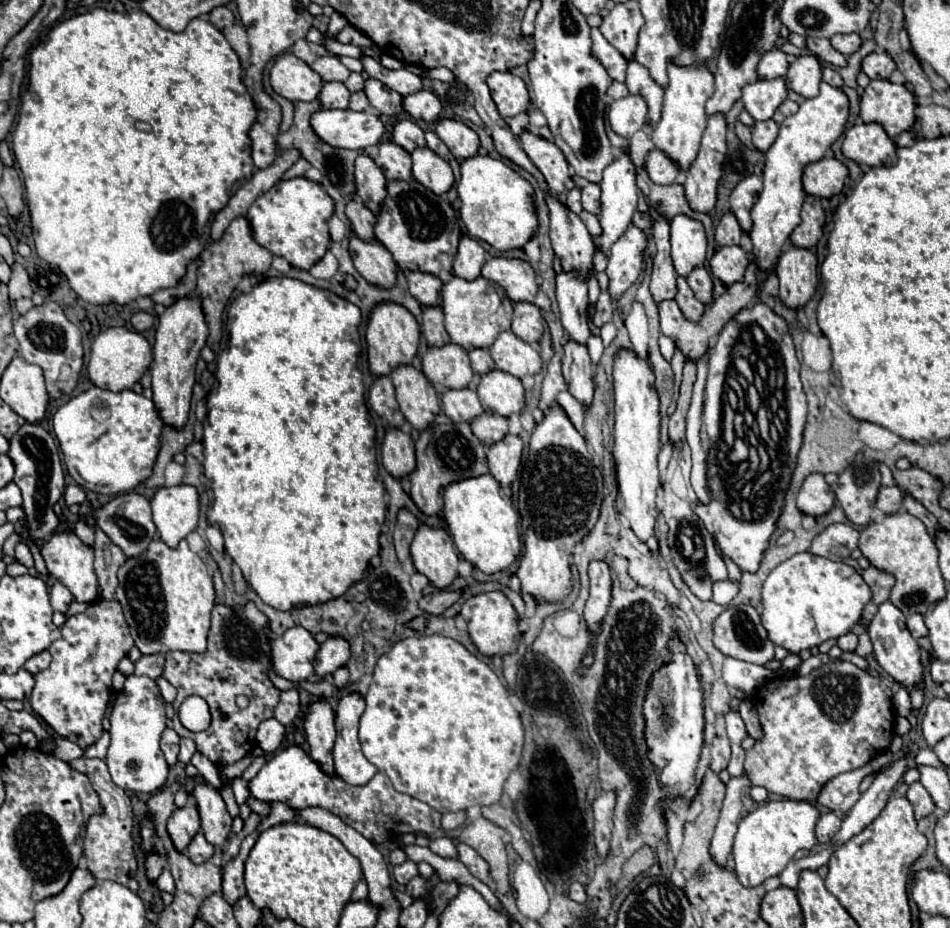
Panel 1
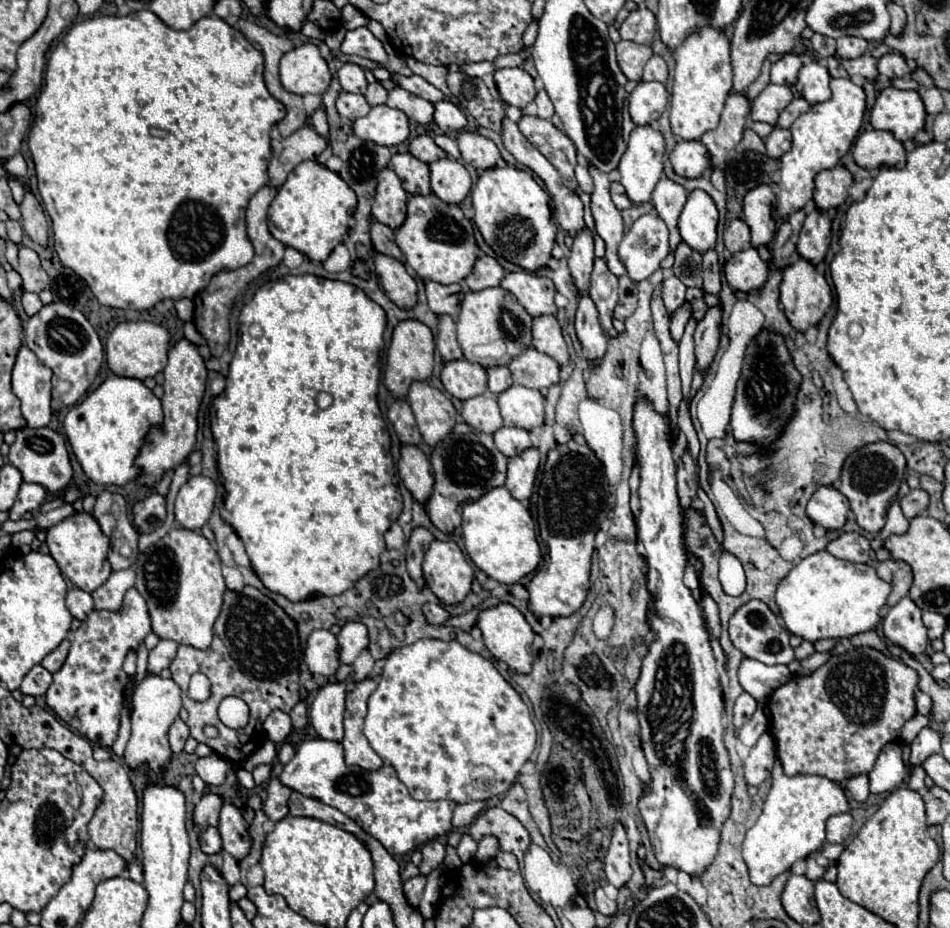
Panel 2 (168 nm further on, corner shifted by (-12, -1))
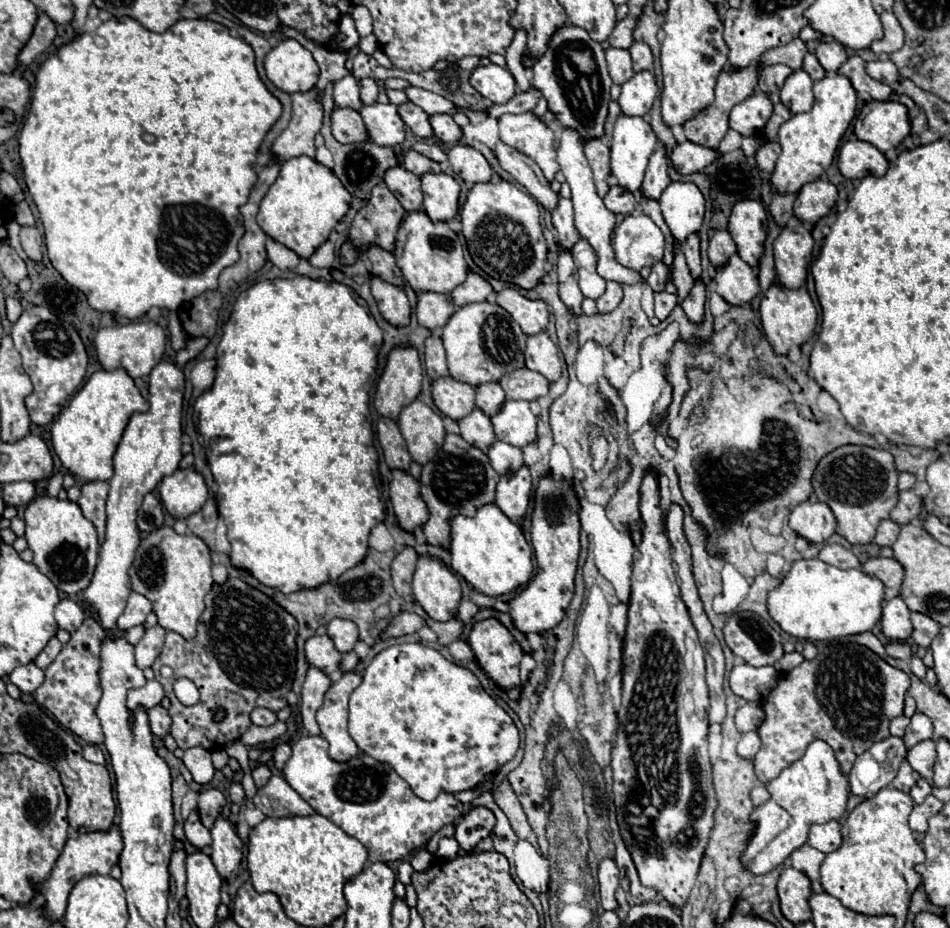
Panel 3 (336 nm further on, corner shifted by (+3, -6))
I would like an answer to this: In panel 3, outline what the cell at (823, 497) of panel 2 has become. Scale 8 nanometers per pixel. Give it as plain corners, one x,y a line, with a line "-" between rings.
806,500
792,510
790,528
808,542
822,544
836,532
836,518
828,504

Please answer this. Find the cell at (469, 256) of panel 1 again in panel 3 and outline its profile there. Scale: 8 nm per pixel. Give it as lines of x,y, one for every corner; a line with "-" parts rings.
468,270
466,282
456,286
450,296
452,296
456,306
466,306
466,304
472,304
472,302
484,302
490,292
492,292
492,286
482,276

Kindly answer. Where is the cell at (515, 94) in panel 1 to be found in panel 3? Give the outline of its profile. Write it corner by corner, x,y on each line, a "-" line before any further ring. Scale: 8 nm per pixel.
496,64
478,66
472,72
470,84
492,104
506,104
516,94
516,82
512,74

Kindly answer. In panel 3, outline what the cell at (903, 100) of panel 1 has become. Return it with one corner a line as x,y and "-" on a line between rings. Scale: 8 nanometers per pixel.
872,100
854,120
858,140
874,144
880,152
896,148
910,134
908,108
896,100

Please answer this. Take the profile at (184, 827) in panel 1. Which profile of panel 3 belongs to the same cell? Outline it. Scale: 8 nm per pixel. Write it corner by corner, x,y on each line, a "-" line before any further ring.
206,788
200,792
198,796
198,804
196,804
196,810
200,812
200,820
206,828
212,828
216,816
220,814
222,810
222,804
224,804
224,794
220,790
214,790
214,788

